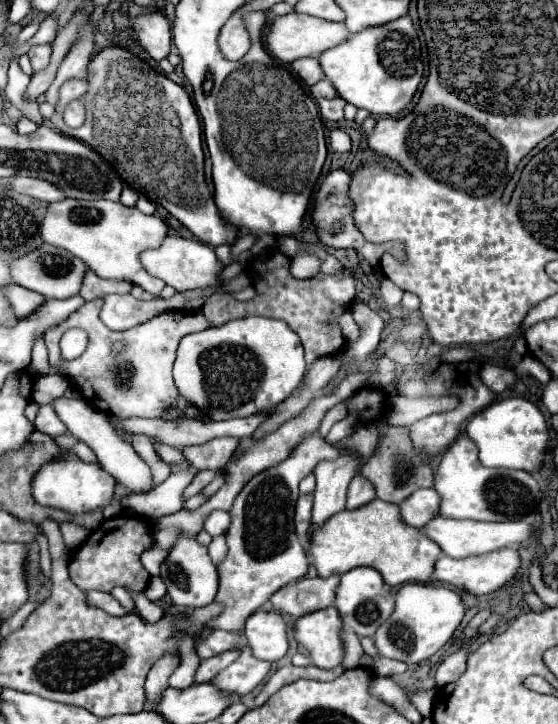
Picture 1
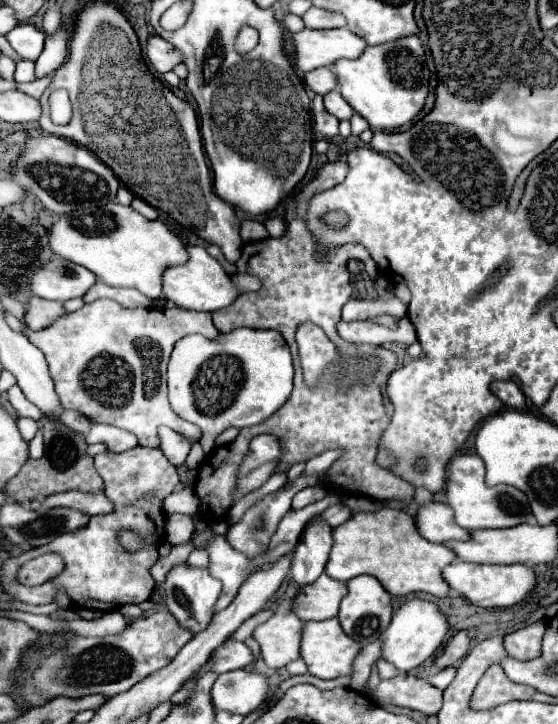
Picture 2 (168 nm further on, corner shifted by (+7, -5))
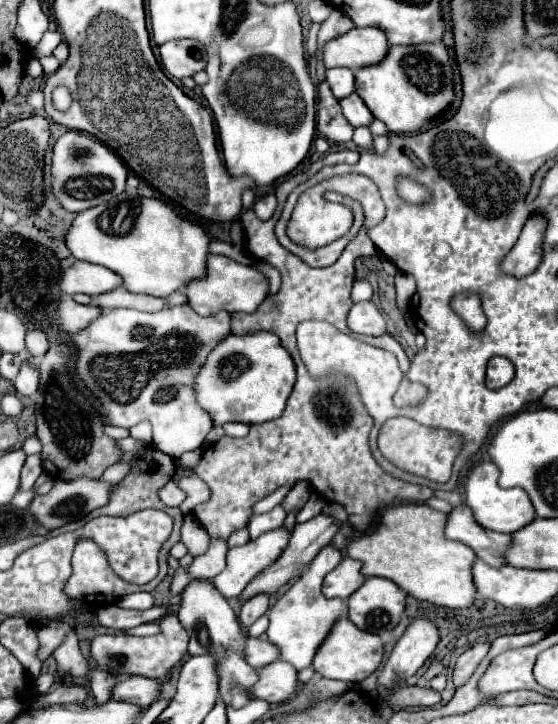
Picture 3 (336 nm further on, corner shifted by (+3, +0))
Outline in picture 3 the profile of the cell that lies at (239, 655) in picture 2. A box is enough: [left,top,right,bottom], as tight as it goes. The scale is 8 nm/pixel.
[244,638,280,668]

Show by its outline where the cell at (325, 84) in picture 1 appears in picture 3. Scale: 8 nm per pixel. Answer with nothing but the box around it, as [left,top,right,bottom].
[340,92,372,126]

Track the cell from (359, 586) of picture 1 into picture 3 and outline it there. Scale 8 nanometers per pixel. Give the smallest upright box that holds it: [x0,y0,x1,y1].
[348,578,406,634]

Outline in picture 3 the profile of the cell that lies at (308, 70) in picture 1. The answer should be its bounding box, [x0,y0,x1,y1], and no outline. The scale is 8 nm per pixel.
[326,68,354,100]

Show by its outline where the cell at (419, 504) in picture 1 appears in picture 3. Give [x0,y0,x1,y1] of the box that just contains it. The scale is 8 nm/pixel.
[444,504,510,566]

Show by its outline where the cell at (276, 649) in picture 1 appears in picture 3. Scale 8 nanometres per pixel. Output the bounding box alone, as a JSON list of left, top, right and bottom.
[266,544,346,670]

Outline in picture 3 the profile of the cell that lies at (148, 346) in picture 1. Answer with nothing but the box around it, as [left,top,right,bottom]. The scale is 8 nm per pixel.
[68,304,230,458]

